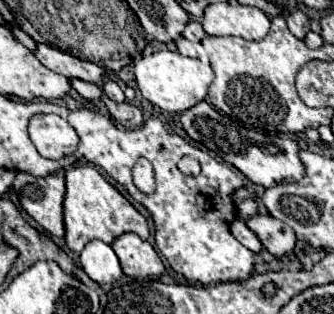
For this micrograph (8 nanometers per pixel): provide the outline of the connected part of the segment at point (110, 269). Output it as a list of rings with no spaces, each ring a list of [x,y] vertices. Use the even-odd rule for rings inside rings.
[[[90,241],[80,253],[80,265],[98,285],[116,283],[124,271],[114,249],[102,241]]]

